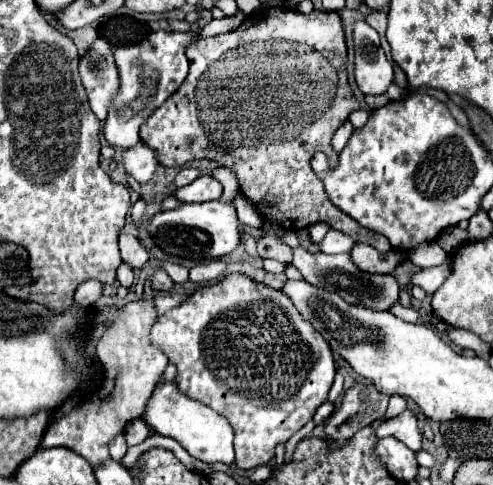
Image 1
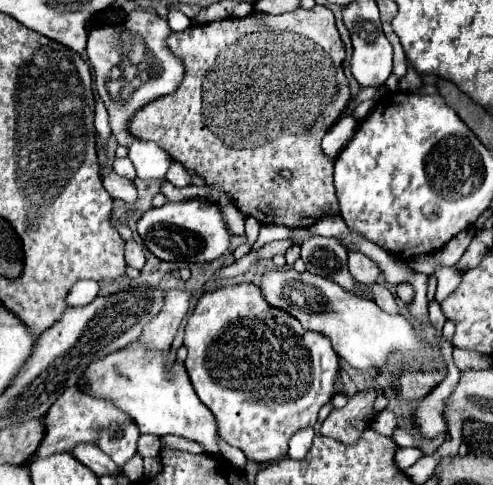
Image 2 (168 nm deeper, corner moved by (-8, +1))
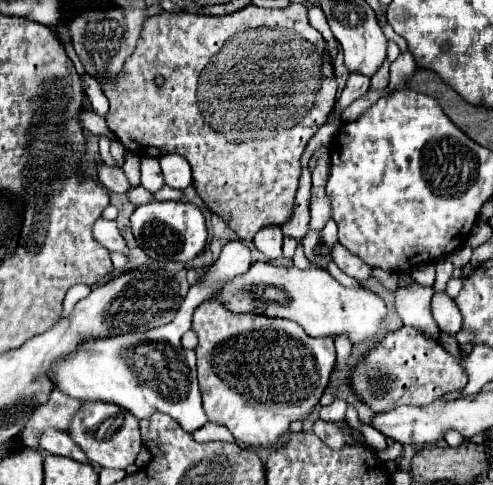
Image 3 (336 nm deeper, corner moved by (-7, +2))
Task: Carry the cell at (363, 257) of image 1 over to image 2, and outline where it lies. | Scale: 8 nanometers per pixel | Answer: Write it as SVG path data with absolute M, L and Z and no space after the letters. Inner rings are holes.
M356 251L348 253L348 267L350 267L352 277L356 277L356 281L360 281L364 285L376 283L378 275L380 275L378 265L372 259L368 259L366 255L356 253Z

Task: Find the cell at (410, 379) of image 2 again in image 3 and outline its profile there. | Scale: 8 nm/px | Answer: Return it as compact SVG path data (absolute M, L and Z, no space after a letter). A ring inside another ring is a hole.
M403 326L395 332L387 332L379 344L367 350L353 366L349 384L355 396L373 412L385 412L403 404L427 406L447 392L459 392L467 384L467 372L461 358L449 354L439 340L429 340L417 328Z

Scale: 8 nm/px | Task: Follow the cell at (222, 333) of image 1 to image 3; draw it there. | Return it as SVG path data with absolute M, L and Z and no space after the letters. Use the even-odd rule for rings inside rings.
M217 300L203 302L193 316L193 330L199 336L197 368L199 388L203 394L203 408L209 420L215 420L231 430L237 444L243 446L275 446L289 434L289 424L303 420L313 412L323 396L329 374L335 364L333 338L311 338L307 332L283 318L267 318L257 314L237 316L223 308Z

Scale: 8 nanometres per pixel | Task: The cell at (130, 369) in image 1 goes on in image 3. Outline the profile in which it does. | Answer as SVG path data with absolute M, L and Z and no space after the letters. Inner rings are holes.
M53 390L49 400L41 406L35 408L35 412L31 414L31 418L27 420L27 424L23 426L19 438L25 446L29 448L37 448L39 446L39 432L43 432L43 428L57 428L57 430L67 430L67 424L71 422L71 416L79 410L79 400Z

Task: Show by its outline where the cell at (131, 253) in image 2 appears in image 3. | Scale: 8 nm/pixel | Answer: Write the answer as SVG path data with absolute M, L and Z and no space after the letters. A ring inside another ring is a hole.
M99 218L95 224L93 224L93 238L103 244L107 250L113 250L113 252L121 252L121 254L127 254L127 244L121 236L121 232L117 230L117 224L111 222L111 220L105 220L105 218Z

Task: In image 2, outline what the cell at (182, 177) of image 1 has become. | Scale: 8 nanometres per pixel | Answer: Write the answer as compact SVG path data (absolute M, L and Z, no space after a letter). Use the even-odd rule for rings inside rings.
M172 163L172 165L170 165L170 169L168 169L168 173L166 173L166 179L168 179L174 187L186 187L186 185L192 183L192 177L188 175L188 171L186 171L182 165L178 165L178 163Z

